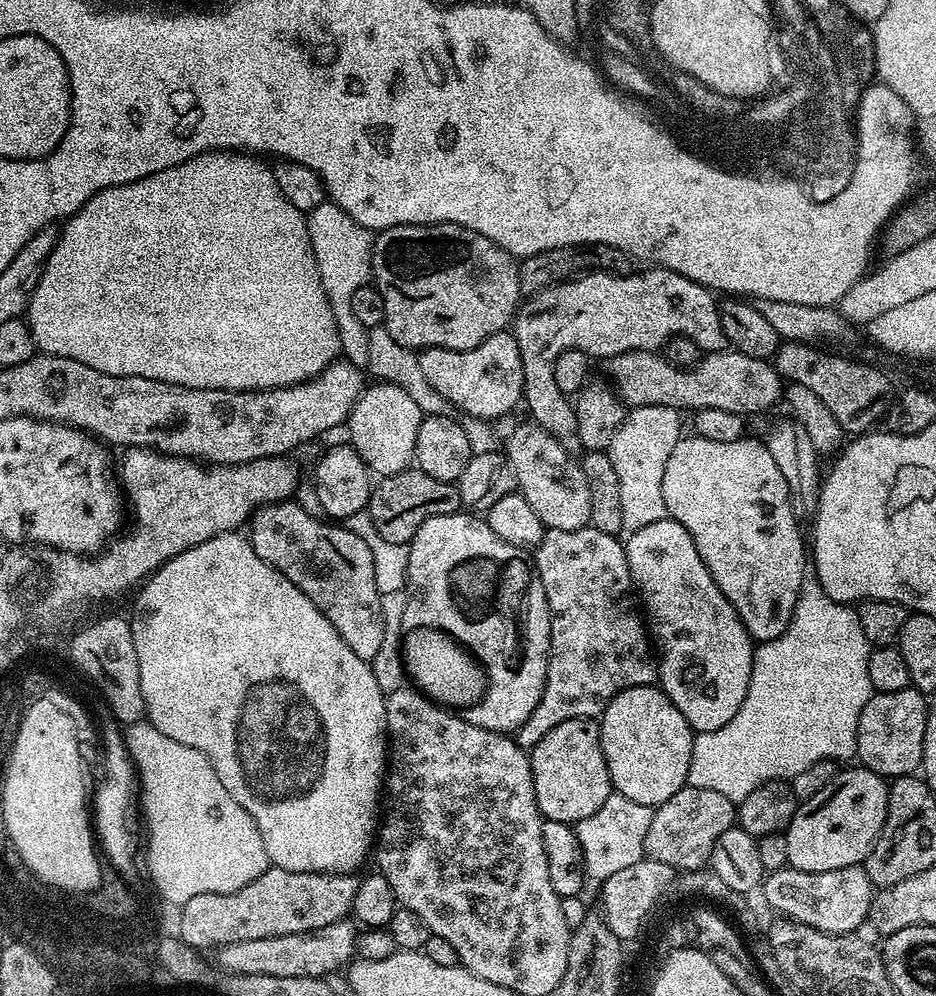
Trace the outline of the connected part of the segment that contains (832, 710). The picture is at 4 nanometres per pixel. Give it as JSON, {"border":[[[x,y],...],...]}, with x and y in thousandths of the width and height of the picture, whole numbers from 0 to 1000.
{"border":[[[860,577],[848,616],[838,636],[807,648],[801,689],[797,701],[793,701],[793,709],[788,709],[788,717],[784,717],[776,729],[747,736],[740,742],[734,790],[763,793],[790,805],[801,797],[801,793],[810,793],[810,789],[824,783],[846,784],[875,763],[909,764],[915,758],[921,709],[925,709],[934,697],[927,672],[932,653],[933,648],[927,646],[925,637],[921,637],[915,610],[891,604],[891,600],[878,592],[871,577]]]}

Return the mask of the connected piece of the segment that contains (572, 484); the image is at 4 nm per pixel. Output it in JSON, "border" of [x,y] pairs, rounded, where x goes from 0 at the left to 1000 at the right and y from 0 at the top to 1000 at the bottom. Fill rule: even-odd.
{"border":[[[563,424],[556,426],[543,438],[543,450],[541,457],[545,468],[549,472],[551,489],[558,500],[566,504],[571,516],[581,525],[582,531],[592,532],[618,532],[630,527],[630,488],[626,488],[626,480],[622,476],[616,459],[606,454],[600,447],[583,432],[579,432],[576,426]]]}

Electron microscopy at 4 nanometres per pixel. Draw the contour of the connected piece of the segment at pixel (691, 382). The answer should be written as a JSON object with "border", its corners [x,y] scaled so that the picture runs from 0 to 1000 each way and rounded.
{"border":[[[785,351],[759,353],[749,356],[747,363],[740,369],[720,367],[707,355],[701,353],[660,353],[649,358],[650,378],[657,395],[672,411],[686,408],[716,408],[723,412],[739,410],[766,410],[780,412],[780,416],[788,416],[802,420],[807,414],[816,414],[835,402],[835,383],[822,362],[801,359],[801,355],[793,355]]]}

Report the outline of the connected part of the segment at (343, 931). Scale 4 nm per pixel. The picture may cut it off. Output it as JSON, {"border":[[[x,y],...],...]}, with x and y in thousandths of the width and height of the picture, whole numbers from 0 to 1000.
{"border":[[[369,922],[334,936],[315,936],[288,942],[267,942],[267,946],[252,946],[230,953],[229,968],[248,978],[286,978],[298,981],[338,980],[350,982],[354,976],[371,973],[381,959],[382,932]]]}

